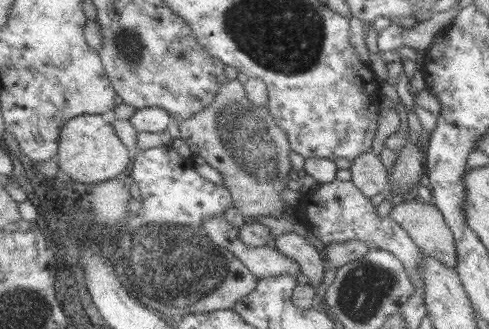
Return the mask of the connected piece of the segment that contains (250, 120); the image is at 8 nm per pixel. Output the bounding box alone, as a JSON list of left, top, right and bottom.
[180,79,294,217]

